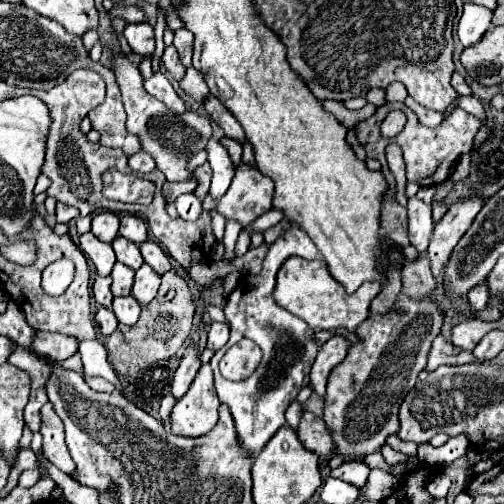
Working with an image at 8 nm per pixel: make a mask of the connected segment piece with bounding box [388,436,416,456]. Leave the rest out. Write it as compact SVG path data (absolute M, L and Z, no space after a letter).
M390 436L390 438L388 438L388 444L390 444L394 450L402 452L402 454L416 456L416 444L414 444L414 442L400 442L398 436Z

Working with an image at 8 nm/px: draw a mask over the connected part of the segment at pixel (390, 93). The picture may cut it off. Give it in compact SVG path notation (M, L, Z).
M392 82L386 88L386 102L404 102L408 96L407 89L400 82Z

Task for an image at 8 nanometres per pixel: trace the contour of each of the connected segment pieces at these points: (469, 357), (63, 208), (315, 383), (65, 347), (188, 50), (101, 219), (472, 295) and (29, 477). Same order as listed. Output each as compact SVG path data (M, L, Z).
M440 334L440 336L434 340L434 344L432 344L426 370L432 372L432 370L436 370L436 368L442 366L442 364L460 366L460 364L470 364L470 362L476 362L476 356L474 356L472 352L466 352L466 350L460 350L460 348L452 346L452 344Z
M62 202L56 204L56 218L58 218L58 222L70 222L70 220L74 220L76 216L80 216L78 208L68 206L68 204L62 204Z
M338 334L332 336L324 346L320 346L318 356L316 356L312 370L310 370L310 384L312 384L314 392L324 396L328 374L332 372L332 368L336 364L340 364L346 358L346 352L348 352L348 340L344 340Z
M36 332L34 336L34 352L40 356L48 356L50 360L68 360L78 350L78 340L74 336L64 334L48 334L48 332Z
M185 27L174 32L174 46L180 54L180 62L190 68L192 66L194 35Z
M98 212L92 218L92 232L102 242L112 242L118 236L120 216L114 212Z
M480 284L468 292L468 302L474 310L484 310L488 306L488 284Z
M30 468L20 474L18 486L20 486L20 488L32 488L38 480L40 480L40 470L38 470L38 468Z

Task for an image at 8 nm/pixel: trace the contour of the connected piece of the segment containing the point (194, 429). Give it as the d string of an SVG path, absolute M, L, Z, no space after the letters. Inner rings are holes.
M202 364L188 392L170 412L170 428L180 436L202 436L218 422L220 400L214 390L210 364Z

